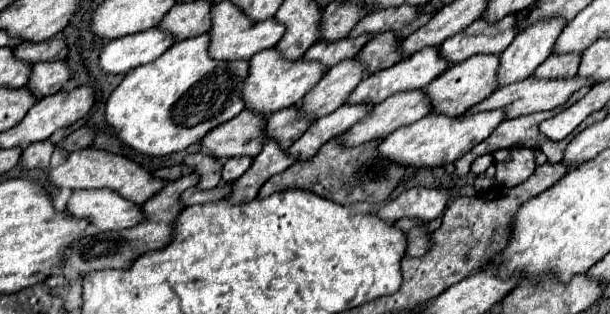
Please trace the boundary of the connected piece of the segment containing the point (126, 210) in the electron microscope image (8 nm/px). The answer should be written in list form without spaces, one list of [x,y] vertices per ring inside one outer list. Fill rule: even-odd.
[[[112,189],[74,191],[66,211],[74,217],[86,217],[100,231],[126,229],[138,225],[146,215],[140,205],[124,199]]]

